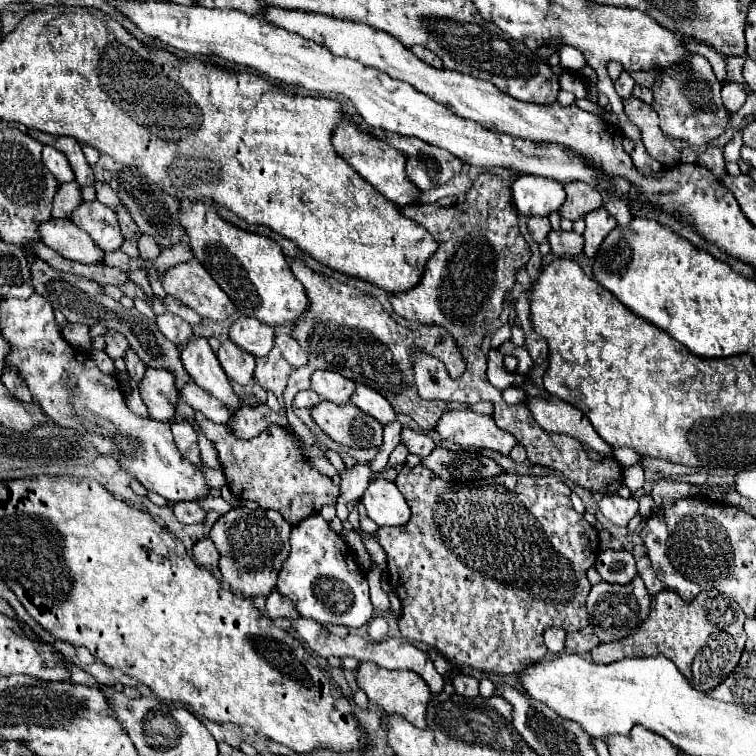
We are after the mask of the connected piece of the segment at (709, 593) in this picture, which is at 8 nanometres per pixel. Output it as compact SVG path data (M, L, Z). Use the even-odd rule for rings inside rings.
M665 589L653 597L651 613L641 629L621 641L601 643L591 655L595 663L613 663L625 657L665 655L697 691L713 691L737 667L745 647L745 613L731 597L717 589L701 591L693 601L683 601L675 591Z

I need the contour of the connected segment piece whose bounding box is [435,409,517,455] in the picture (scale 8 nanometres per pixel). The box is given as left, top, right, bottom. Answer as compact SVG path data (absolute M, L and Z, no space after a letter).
M471 409L465 411L447 411L435 429L443 439L453 441L459 447L477 447L477 449L493 449L501 455L509 455L509 451L517 445L517 439L501 431L493 417L479 415Z

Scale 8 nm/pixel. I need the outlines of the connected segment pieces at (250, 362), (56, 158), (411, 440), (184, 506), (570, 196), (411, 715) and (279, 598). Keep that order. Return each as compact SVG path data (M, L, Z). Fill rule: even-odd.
M225 341L219 347L217 359L231 381L235 381L239 385L247 385L253 379L255 357L251 353L247 353L245 349L237 347L233 341Z
M49 145L43 147L43 163L45 163L47 169L59 179L59 183L69 183L69 181L75 179L67 157L65 157L61 151L57 151L57 149L49 147Z
M403 429L403 433L401 433L401 443L407 445L409 453L419 455L421 459L425 459L425 457L435 449L435 443L433 443L433 439L431 439L429 435L417 433L417 431L413 431L413 429Z
M183 501L183 503L175 503L173 505L173 513L175 517L185 523L185 525L193 525L193 523L203 523L205 521L205 511L197 501Z
M573 181L573 183L563 185L563 189L567 193L567 199L561 205L561 209L559 209L559 215L563 219L571 219L571 221L581 219L585 213L595 211L595 209L599 209L603 205L601 193L593 185L587 185L587 183L581 183L581 181Z
M361 663L359 673L357 673L357 685L367 693L369 703L377 705L385 713L401 715L403 719L407 719L409 723L413 723L419 729L423 729L427 725L425 713L427 713L427 705L431 701L431 689L419 673L415 673L415 671L389 671L379 665L373 665L373 663Z
M273 589L271 595L267 597L267 613L271 619L299 617L299 613L295 611L295 605L291 601L287 601L287 597L281 595L277 589Z

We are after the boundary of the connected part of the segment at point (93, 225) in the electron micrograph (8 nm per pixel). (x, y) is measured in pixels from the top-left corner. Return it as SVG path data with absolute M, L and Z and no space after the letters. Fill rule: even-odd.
M99 201L79 205L71 221L87 231L103 251L117 251L125 241L117 223L117 213Z

